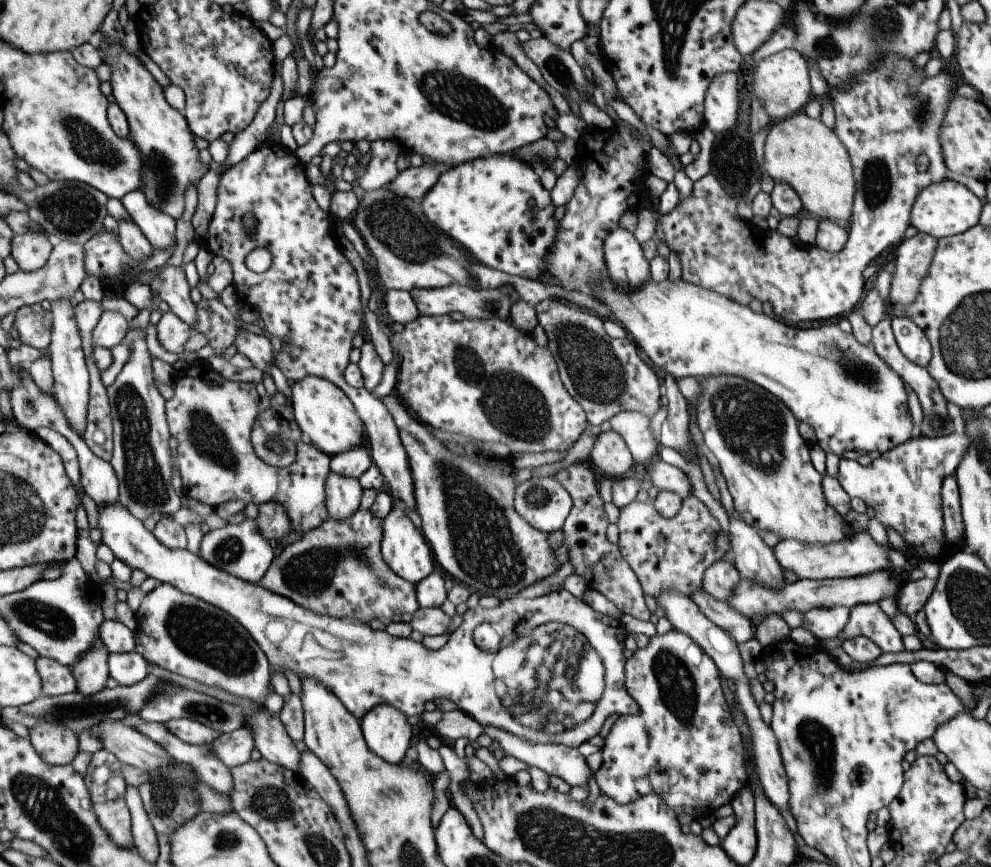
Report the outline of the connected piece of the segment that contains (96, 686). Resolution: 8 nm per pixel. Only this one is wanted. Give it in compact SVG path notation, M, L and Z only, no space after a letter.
M99 638L94 641L91 648L70 666L72 679L75 681L75 691L86 697L103 690L105 680L109 677L106 667L108 652Z

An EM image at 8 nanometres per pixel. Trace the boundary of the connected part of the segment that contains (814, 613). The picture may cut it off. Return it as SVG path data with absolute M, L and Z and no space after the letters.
M832 606L828 609L811 609L802 613L802 626L814 634L817 641L837 638L848 619L850 609Z

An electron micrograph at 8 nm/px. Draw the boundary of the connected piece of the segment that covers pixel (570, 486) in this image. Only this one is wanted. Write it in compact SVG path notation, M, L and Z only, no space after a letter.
M575 462L568 465L567 468L563 468L555 472L552 476L558 483L565 487L565 490L569 493L572 507L569 514L565 517L564 523L561 525L561 534L563 534L561 549L571 563L573 572L577 574L579 578L583 578L587 589L597 591L602 594L609 602L612 602L622 614L629 614L633 618L639 620L649 620L649 610L645 605L643 599L644 593L640 587L639 581L635 576L635 573L631 570L631 567L627 564L627 561L621 556L618 545L610 543L606 537L606 528L608 525L607 517L603 511L603 501L599 497L596 472L586 462Z

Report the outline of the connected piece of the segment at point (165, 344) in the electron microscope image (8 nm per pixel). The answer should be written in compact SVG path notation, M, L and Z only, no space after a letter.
M171 311L163 313L156 323L156 337L163 350L179 354L191 334L190 328Z

